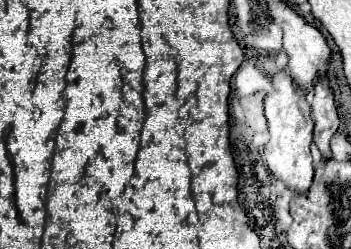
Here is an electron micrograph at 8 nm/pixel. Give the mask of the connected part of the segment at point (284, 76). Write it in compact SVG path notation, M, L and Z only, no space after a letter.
M280 69L272 73L270 79L274 91L264 99L268 131L270 131L270 141L264 147L264 161L268 169L288 185L290 191L304 193L312 185L312 177L314 177L312 155L310 155L314 123L310 119L308 93L304 93L298 85L294 85L288 69Z

